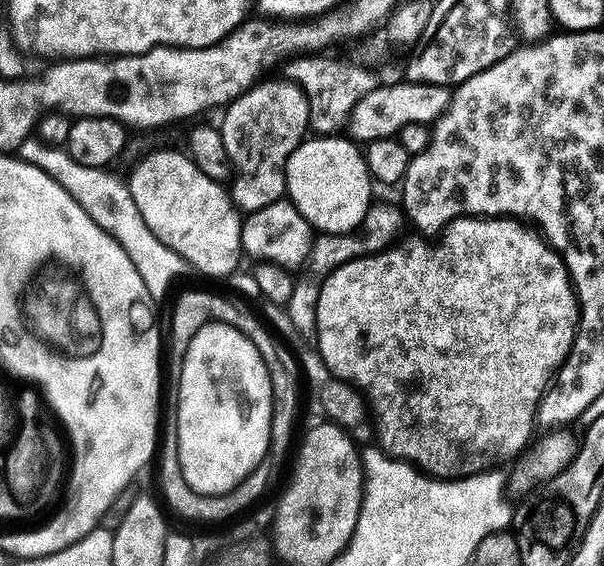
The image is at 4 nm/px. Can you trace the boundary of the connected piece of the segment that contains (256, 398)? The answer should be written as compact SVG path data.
M209 321L189 339L177 399L177 451L185 482L203 496L237 487L267 457L272 388L261 351L241 331Z

